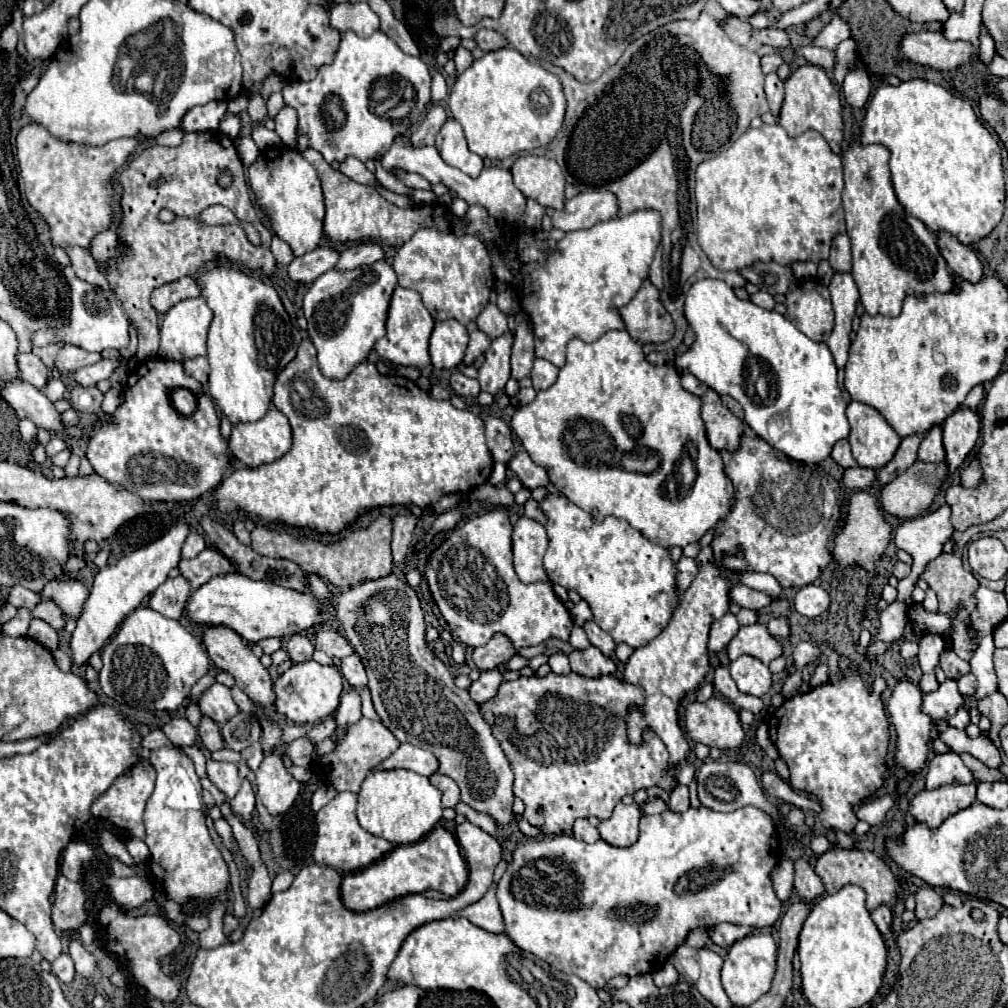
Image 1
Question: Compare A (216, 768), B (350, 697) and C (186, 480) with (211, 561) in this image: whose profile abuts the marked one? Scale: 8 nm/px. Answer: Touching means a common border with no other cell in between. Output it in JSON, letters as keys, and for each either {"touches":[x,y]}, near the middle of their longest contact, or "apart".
{"A":"apart","B":"apart","C":"apart"}

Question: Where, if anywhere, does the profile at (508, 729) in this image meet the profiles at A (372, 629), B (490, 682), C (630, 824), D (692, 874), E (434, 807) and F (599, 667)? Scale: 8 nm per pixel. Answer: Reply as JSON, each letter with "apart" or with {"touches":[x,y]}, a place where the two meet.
{"A":{"touches":[501,749]},"B":{"touches":[493,695]},"C":{"touches":[611,813]},"D":{"touches":[559,833]},"E":"apart","F":{"touches":[590,676]}}

